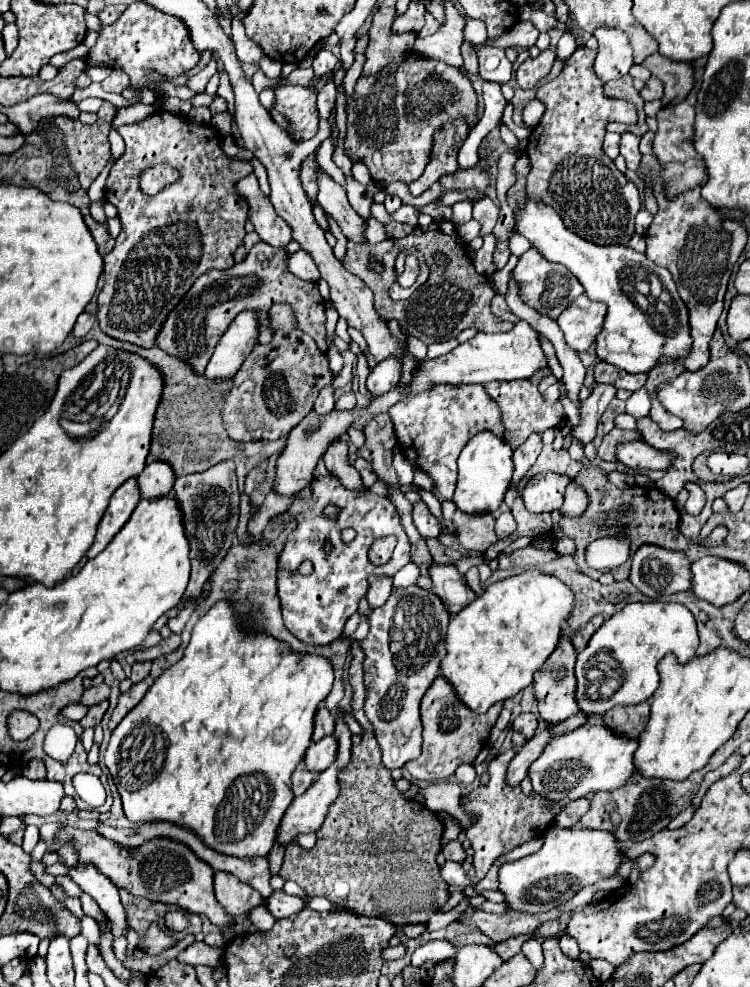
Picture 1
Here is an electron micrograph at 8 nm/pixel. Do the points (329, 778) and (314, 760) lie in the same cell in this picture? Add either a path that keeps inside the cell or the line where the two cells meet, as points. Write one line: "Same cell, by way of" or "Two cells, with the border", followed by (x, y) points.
Two cells, with the border (317, 774), (324, 771), (324, 769), (327, 769), (336, 760), (337, 741), (335, 736), (333, 735)

